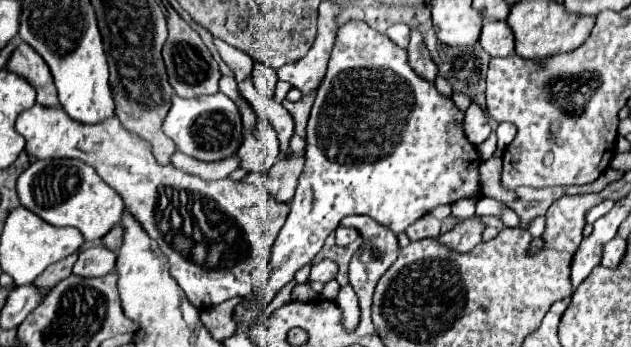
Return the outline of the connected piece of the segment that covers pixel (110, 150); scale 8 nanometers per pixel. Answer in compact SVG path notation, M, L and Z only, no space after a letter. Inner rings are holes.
M36 103L34 107L26 109L18 121L16 131L26 139L26 151L36 159L56 159L56 157L70 157L80 159L92 165L98 175L114 187L126 199L126 211L142 225L142 229L154 239L160 251L168 257L170 275L182 287L190 303L198 309L210 309L226 299L232 297L248 297L252 293L252 269L270 257L270 249L284 225L284 219L290 207L278 201L266 187L256 187L244 181L204 181L196 175L188 175L174 165L158 165L150 143L142 137L134 135L132 131L124 129L118 117L104 119L96 125L84 125L68 117L62 107L44 107Z

